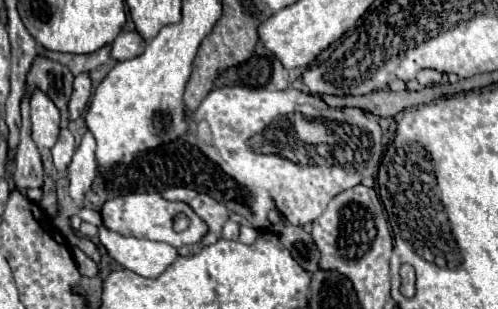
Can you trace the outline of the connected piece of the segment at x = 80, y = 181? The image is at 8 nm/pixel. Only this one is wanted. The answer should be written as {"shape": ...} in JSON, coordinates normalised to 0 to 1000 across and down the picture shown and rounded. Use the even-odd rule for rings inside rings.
{"shape":[[[175,421],[163,447],[159,479],[147,498],[147,524],[135,550],[135,576],[143,589],[139,602],[139,628],[143,641],[163,660],[171,647],[171,628],[183,608],[183,589],[195,563],[195,511],[191,511],[191,447],[187,434]]]}

